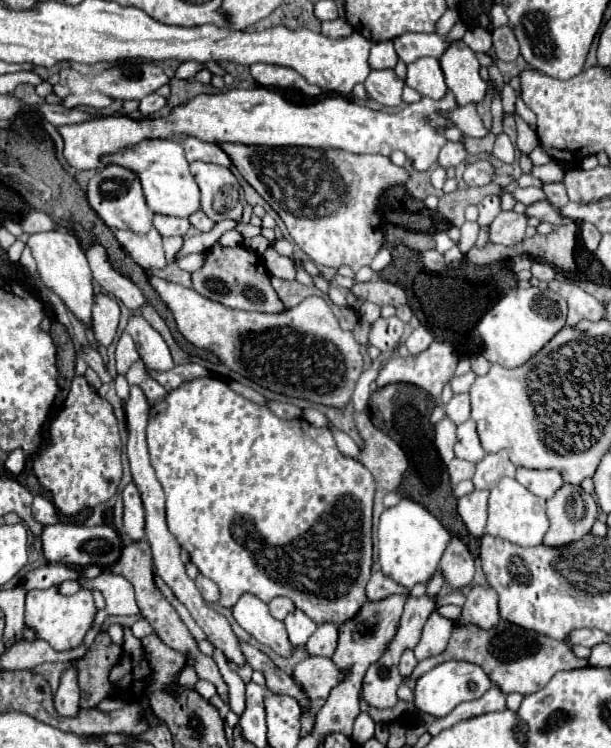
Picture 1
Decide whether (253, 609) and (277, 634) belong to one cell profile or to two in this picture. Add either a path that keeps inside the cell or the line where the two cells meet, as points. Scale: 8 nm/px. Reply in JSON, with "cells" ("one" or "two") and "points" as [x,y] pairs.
{"cells":"one","points":[[266,622]]}

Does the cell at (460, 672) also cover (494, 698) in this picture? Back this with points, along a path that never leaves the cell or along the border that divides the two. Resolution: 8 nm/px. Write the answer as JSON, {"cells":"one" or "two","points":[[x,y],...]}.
{"cells":"two","points":[[436,718],[446,717],[457,705],[480,699],[492,687],[492,684]]}

